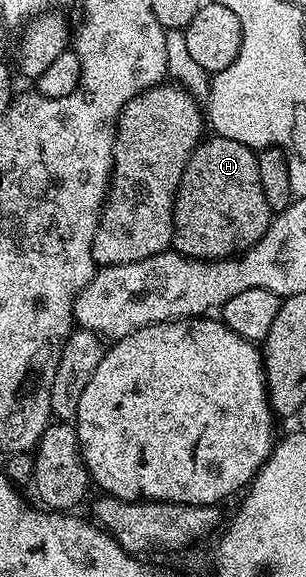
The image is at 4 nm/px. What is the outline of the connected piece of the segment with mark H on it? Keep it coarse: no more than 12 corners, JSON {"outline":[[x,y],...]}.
{"outline":[[213,134],[189,155],[172,247],[254,248],[271,219],[258,153]]}

